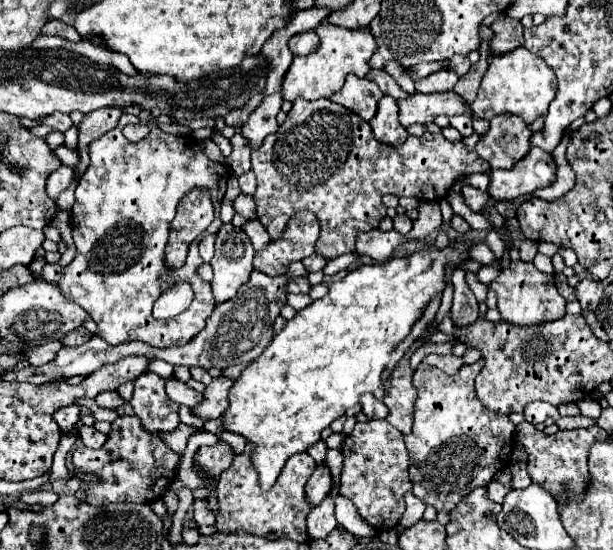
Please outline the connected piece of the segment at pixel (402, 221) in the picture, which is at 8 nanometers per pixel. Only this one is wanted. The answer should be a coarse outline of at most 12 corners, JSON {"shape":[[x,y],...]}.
{"shape":[[406,214],[394,216],[394,230],[408,234],[412,220]]}

